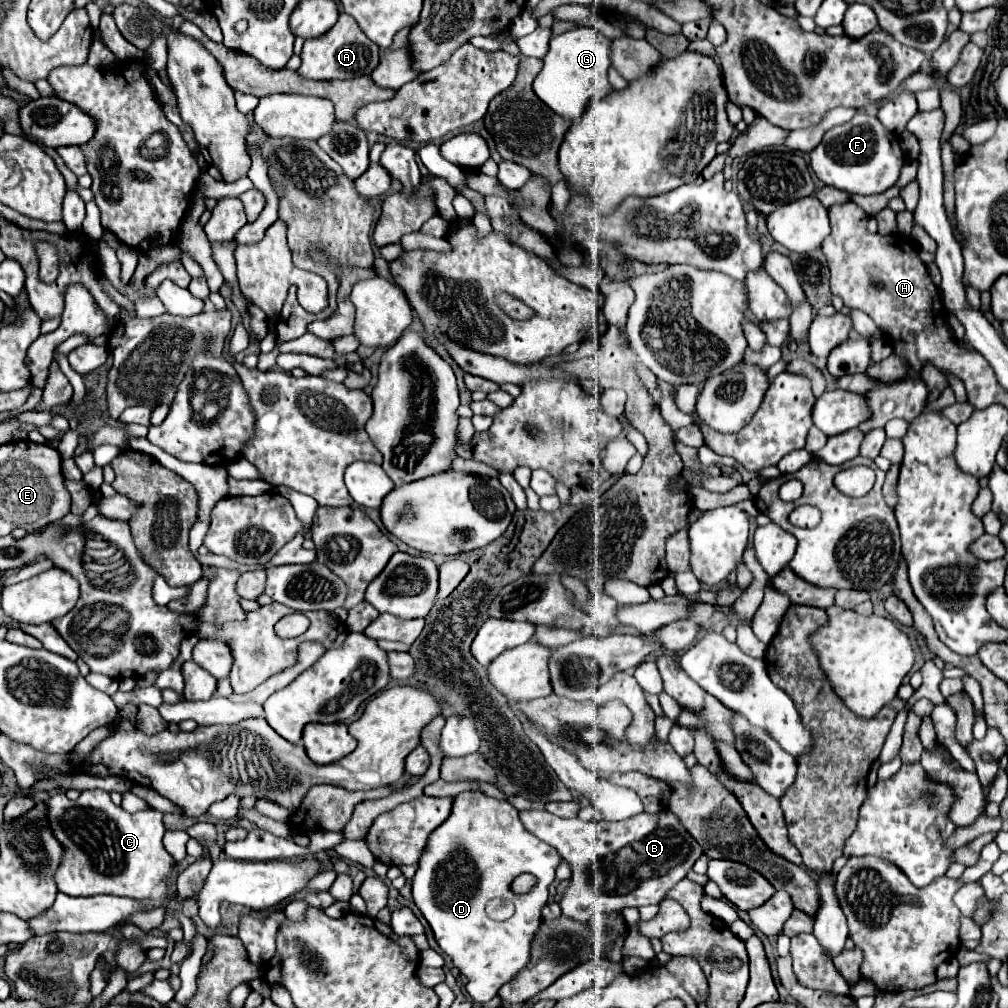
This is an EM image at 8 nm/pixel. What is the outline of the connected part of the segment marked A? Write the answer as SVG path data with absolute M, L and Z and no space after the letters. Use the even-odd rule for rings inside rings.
M340 14L338 22L320 38L310 38L302 48L302 66L298 74L310 80L350 80L358 76L370 76L380 62L380 48L360 30L358 22L350 14Z

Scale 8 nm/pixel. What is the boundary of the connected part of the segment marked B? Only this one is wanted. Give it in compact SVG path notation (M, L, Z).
M524 810L520 812L520 820L526 824L526 830L530 830L540 840L546 840L550 846L554 846L560 856L568 862L572 876L570 884L562 894L562 900L558 902L564 916L570 916L580 922L588 922L592 916L592 910L600 904L602 912L608 910L620 910L624 906L646 906L646 904L658 904L666 896L666 892L682 878L686 878L688 870L692 870L694 862L704 854L704 848L682 828L682 822L678 822L678 816L674 816L670 810L648 814L642 812L638 816L632 816L628 820L620 822L584 822L580 818L564 820L550 816L546 810Z

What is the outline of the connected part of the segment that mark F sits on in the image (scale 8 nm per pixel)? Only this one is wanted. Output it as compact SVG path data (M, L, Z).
M858 112L850 122L834 126L822 136L822 142L810 152L810 166L824 184L850 194L868 196L880 194L898 182L904 166L904 152L898 136L884 128L874 114Z

